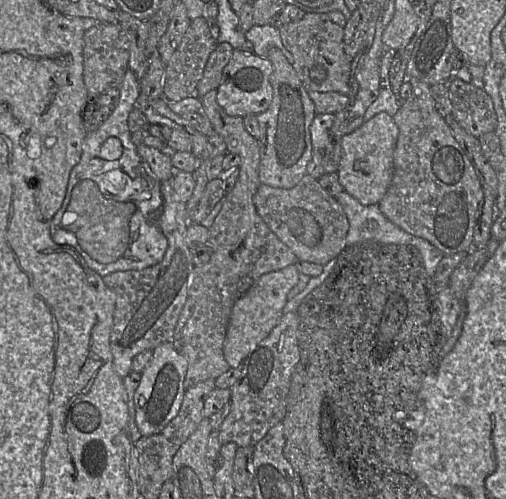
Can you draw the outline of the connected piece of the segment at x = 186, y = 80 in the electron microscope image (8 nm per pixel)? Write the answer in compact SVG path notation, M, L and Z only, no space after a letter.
M198 17L191 20L189 27L184 34L181 43L178 48L172 55L170 61L166 65L165 74L164 74L164 87L163 87L163 97L167 101L178 102L187 97L198 97L196 92L197 84L203 76L206 63L210 54L215 50L217 46L217 41L211 36L210 33L210 23L215 21L207 21L206 18Z

